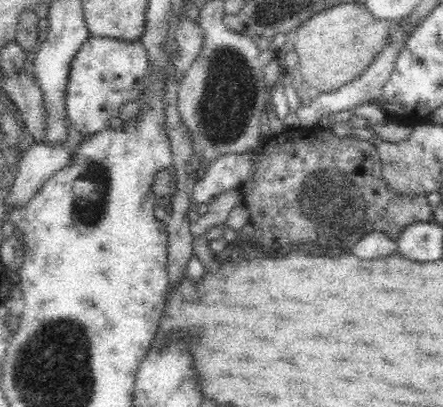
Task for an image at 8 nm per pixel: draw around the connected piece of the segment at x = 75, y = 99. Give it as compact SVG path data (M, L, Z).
M106 36L88 38L72 60L64 104L74 130L78 130L82 136L94 136L96 132L102 132L104 126L110 124L110 118L116 118L118 104L136 100L138 96L144 96L144 92L148 92L144 78L148 76L150 68L152 66L148 62L148 54L142 48L140 40L124 42Z

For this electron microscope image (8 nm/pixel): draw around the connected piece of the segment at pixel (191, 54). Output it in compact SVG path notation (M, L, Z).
M188 20L178 28L176 42L178 42L178 56L174 60L174 66L176 66L176 82L180 84L186 76L186 70L196 60L196 56L202 54L202 48L206 46L206 36L198 22Z

